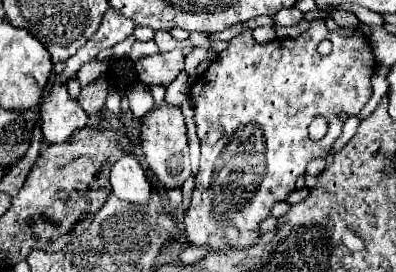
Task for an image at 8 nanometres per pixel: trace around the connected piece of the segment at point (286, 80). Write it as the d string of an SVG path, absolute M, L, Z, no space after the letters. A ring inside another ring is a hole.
M312 19L306 33L298 39L274 39L266 45L252 39L252 31L246 29L234 37L218 59L208 67L206 73L190 87L190 99L194 101L194 121L196 133L200 139L200 173L196 175L196 185L192 191L192 203L184 217L184 235L188 245L206 245L210 251L224 249L244 249L258 241L258 225L270 215L274 203L284 201L292 191L298 175L304 173L306 165L316 157L326 157L332 143L342 133L342 121L338 113L346 111L348 115L358 115L358 111L372 97L370 77L378 67L376 55L370 49L366 35L360 29L334 29L332 51L326 57L320 57L316 47L320 39L328 35L328 27L322 25L324 19ZM348 35L354 39L354 49L350 51ZM314 117L326 117L330 121L328 133L320 141L310 141L308 125Z

